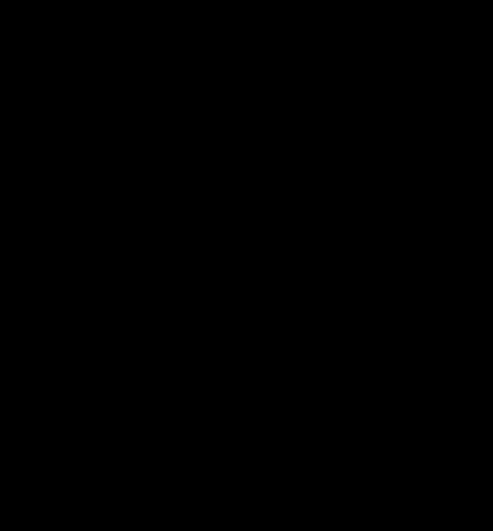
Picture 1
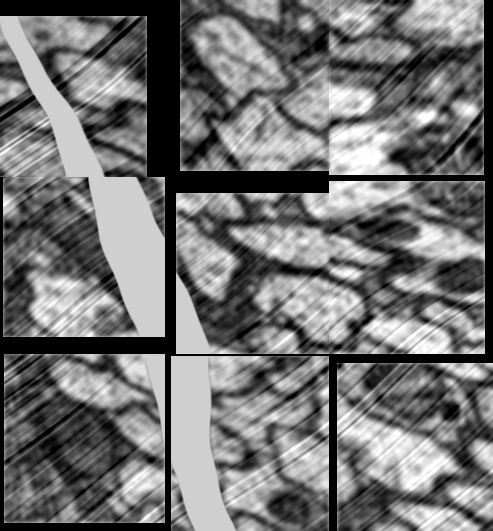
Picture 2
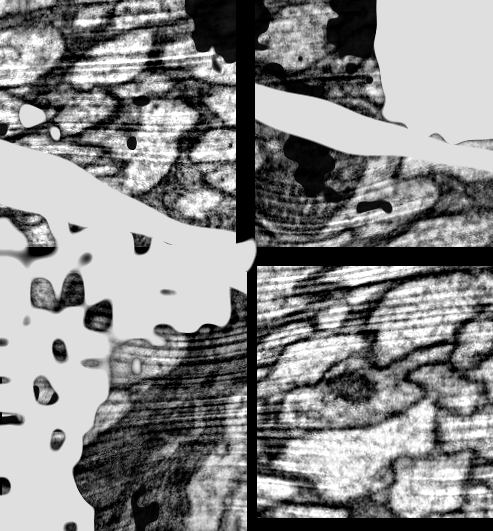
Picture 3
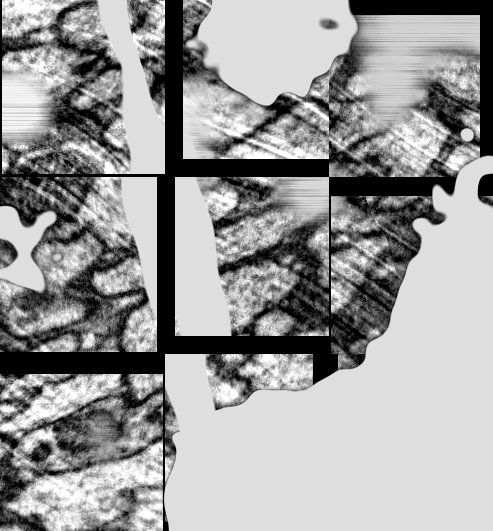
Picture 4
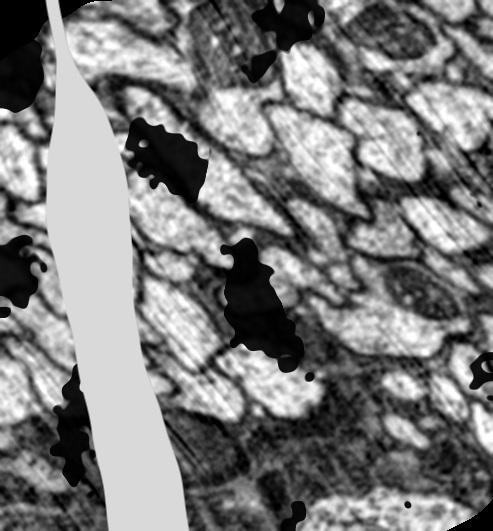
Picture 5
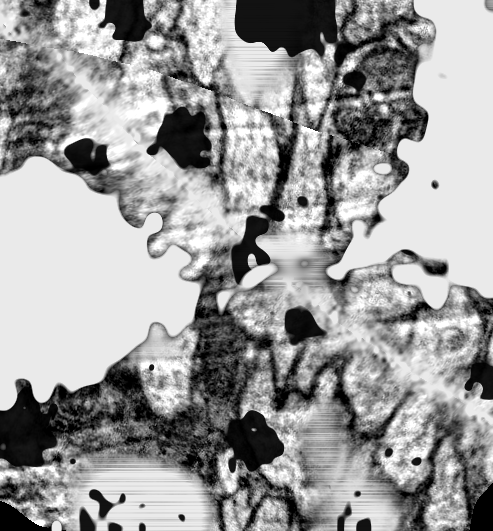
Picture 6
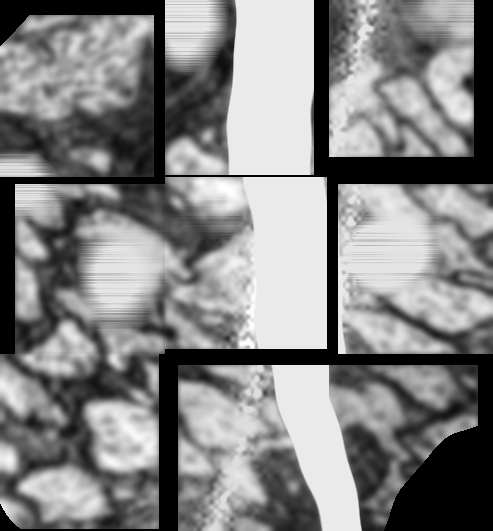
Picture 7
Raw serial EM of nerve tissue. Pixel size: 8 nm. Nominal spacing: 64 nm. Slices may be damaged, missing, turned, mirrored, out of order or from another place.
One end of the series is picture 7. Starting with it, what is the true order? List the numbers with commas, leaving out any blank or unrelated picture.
7, 5, 6, 3, 4, 2

